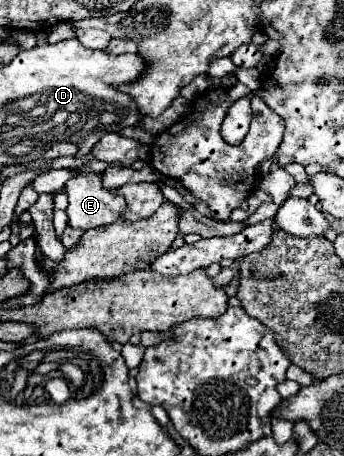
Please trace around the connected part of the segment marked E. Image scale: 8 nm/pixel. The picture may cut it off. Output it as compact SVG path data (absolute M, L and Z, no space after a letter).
M78 172L78 176L70 178L66 182L66 194L68 194L68 224L72 228L82 228L82 230L90 230L96 226L104 226L110 222L116 222L122 214L122 210L126 208L126 200L120 198L120 194L116 194L114 190L108 190L102 186L104 180L104 172Z

